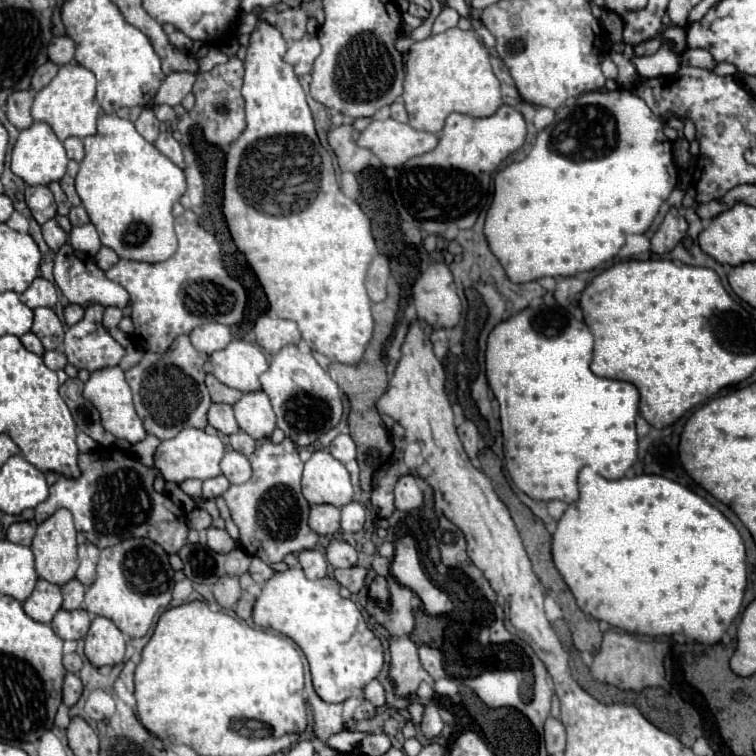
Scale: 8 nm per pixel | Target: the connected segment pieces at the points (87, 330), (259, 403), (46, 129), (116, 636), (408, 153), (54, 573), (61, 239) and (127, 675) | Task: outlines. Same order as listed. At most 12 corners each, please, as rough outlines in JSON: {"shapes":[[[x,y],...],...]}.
{"shapes":[[[88,305],[64,333],[76,369],[114,367],[124,347],[102,325],[104,305]],[[264,391],[246,393],[234,415],[242,431],[266,439],[276,415]],[[48,123],[22,129],[12,173],[48,185],[66,173],[64,145]],[[94,617],[84,653],[94,667],[124,659],[122,631]],[[394,119],[372,121],[358,139],[386,167],[400,167],[438,137]],[[68,509],[42,521],[32,539],[36,573],[54,585],[78,569]],[[56,219],[42,225],[44,241],[52,251],[68,241]],[[126,661],[120,679],[134,691],[134,661]]]}

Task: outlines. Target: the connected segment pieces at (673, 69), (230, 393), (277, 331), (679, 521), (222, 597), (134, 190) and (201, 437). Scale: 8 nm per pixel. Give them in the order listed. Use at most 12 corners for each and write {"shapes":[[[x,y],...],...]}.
{"shapes":[[[670,42],[650,57],[632,57],[646,79],[674,75],[680,68]],[[206,375],[214,403],[234,405],[242,397],[238,389]],[[262,315],[256,341],[270,353],[296,345],[294,321]],[[662,475],[604,479],[552,535],[578,607],[718,643],[746,549]],[[222,577],[212,585],[224,609],[242,595],[238,577]],[[100,115],[76,191],[102,245],[176,251],[184,171],[132,121]],[[194,427],[162,441],[154,467],[166,481],[220,475],[220,437]]]}

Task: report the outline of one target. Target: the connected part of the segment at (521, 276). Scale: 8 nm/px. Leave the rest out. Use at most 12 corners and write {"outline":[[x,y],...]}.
{"outline":[[590,91],[500,169],[512,283],[572,277],[676,187],[638,95]]}

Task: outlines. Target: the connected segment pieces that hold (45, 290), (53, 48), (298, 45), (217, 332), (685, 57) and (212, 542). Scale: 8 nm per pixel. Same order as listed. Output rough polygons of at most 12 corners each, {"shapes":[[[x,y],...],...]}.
{"shapes":[[[44,277],[20,295],[30,309],[54,307],[56,289]],[[54,37],[48,47],[50,61],[66,65],[74,61],[74,41]],[[316,35],[290,41],[284,61],[296,75],[312,71],[320,55]],[[206,323],[190,333],[198,351],[210,355],[232,341],[230,327]],[[686,49],[682,65],[714,69],[716,61],[706,49]],[[206,529],[206,543],[218,553],[234,549],[226,529]]]}

